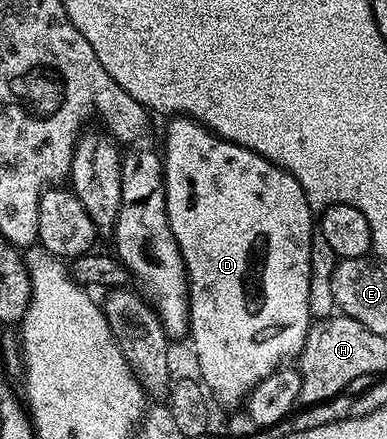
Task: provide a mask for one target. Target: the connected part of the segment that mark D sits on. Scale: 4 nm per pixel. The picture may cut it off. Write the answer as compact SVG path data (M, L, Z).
M173 117L168 120L169 128L165 131L165 151L163 150L163 174L165 176L165 212L169 218L169 228L175 237L175 241L179 245L179 253L183 257L183 265L185 266L185 277L189 280L189 330L188 334L193 335L193 351L197 354L197 367L201 370L199 379L202 384L211 392L212 398L218 399L221 403L226 403L227 406L233 407L236 403L244 404L248 400L249 393L254 391L260 385L261 380L269 376L278 367L282 366L286 361L292 357L300 356L301 350L305 347L305 338L311 326L311 316L309 313L309 276L313 274L311 269L311 245L313 244L313 236L315 234L315 211L309 206L307 197L303 193L303 189L299 185L299 181L295 181L295 177L291 173L284 171L282 167L277 167L267 157L263 157L259 153L255 153L251 149L247 149L237 142L232 143L226 139L221 139L214 135L212 131L197 123L194 119L188 117Z

